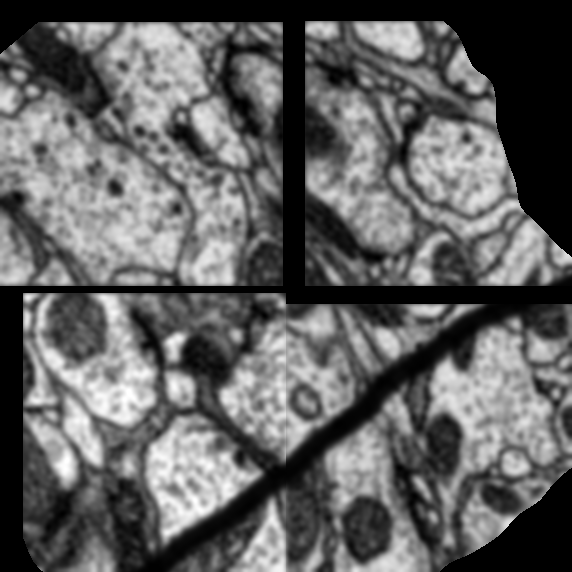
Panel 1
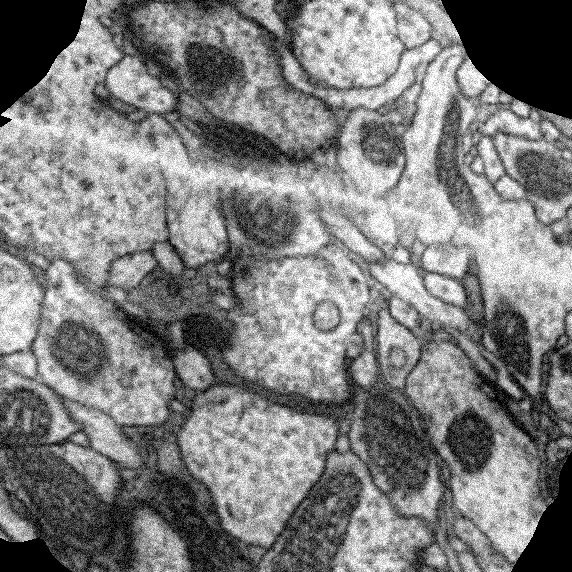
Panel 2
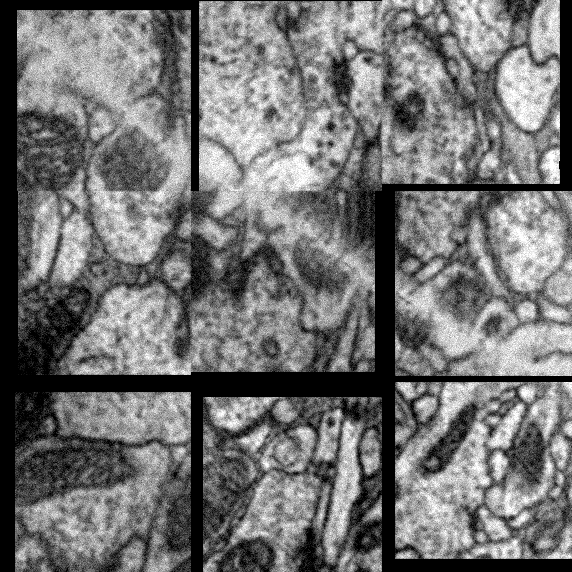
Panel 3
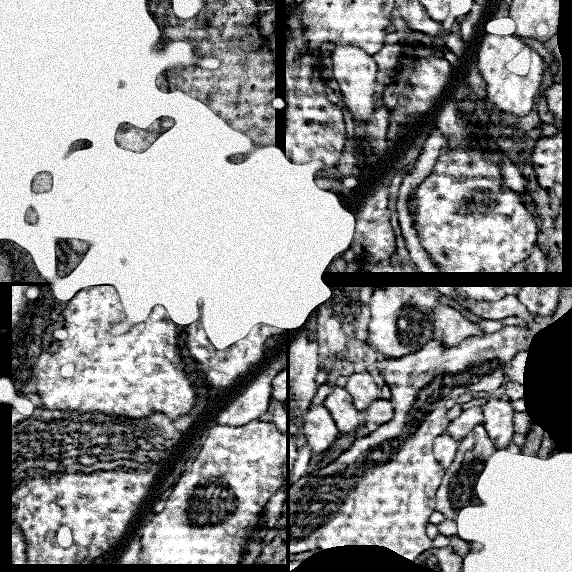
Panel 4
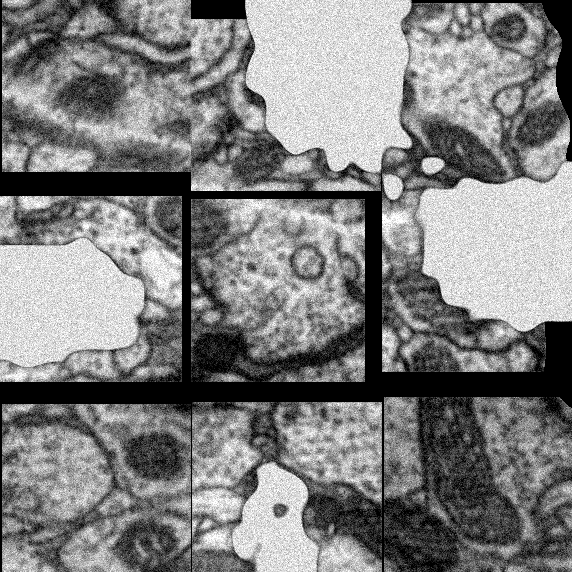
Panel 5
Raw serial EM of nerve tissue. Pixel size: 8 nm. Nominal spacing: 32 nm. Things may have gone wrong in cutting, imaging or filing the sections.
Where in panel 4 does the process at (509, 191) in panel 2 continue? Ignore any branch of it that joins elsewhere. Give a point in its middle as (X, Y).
(444, 449)

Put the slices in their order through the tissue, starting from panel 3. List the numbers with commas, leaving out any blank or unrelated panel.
3, 1, 2, 5, 4

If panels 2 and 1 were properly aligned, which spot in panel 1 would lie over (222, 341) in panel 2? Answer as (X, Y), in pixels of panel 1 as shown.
(215, 367)

